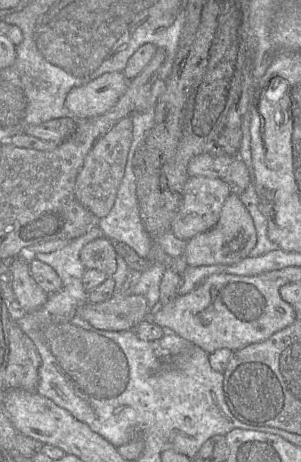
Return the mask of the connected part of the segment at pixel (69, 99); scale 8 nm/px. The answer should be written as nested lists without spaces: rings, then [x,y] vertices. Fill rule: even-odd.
[[[109,72],[71,89],[65,99],[69,116],[85,120],[108,112],[125,94],[129,83],[122,72]]]

